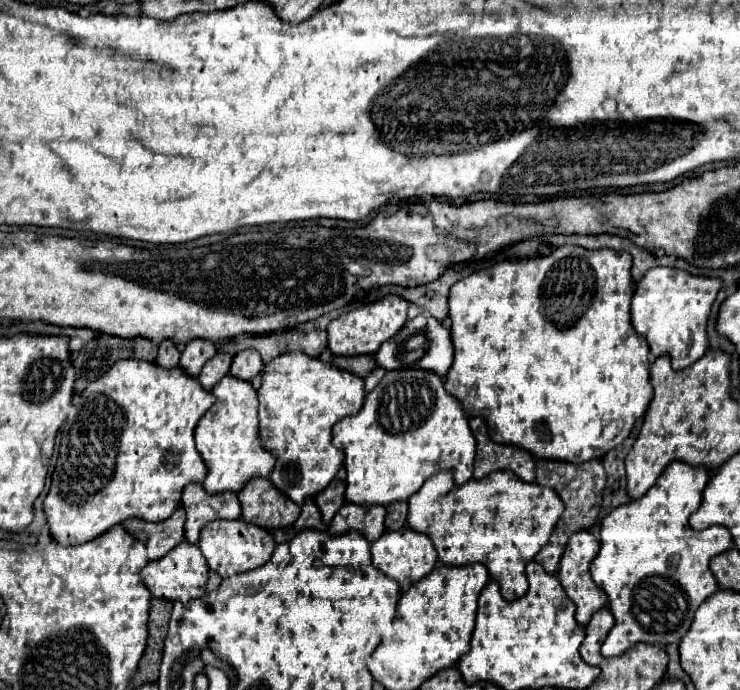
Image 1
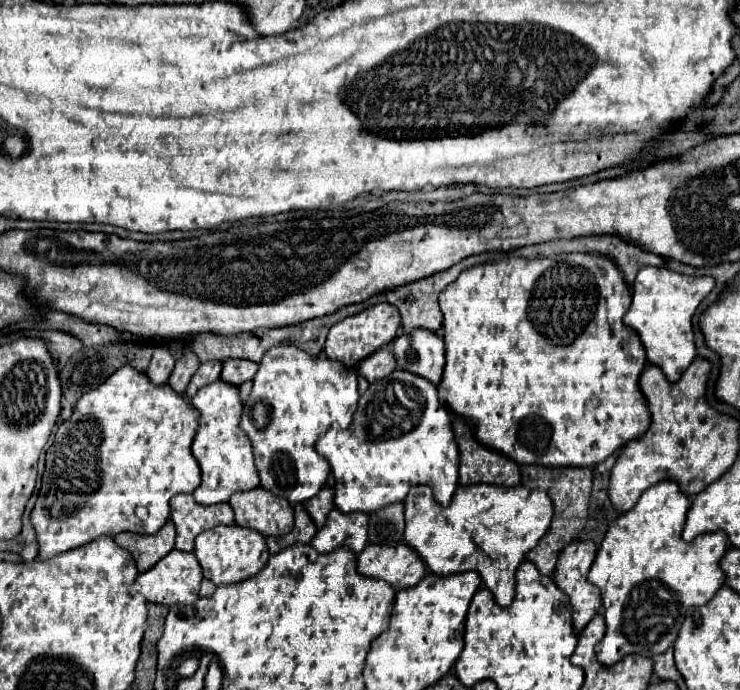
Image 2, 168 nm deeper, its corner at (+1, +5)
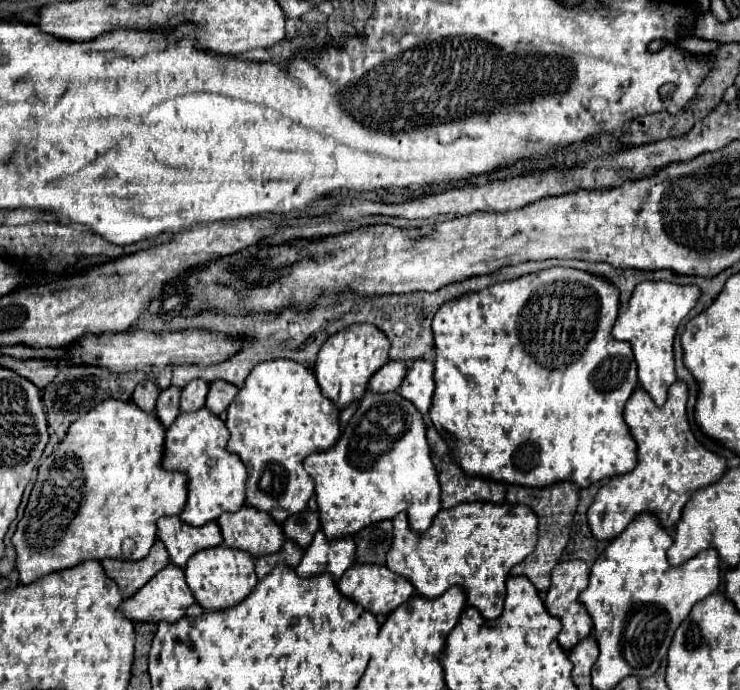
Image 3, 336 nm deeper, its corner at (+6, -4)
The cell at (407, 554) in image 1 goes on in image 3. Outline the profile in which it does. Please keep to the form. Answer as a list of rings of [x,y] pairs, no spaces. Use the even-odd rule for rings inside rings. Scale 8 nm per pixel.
[[[355,563],[337,581],[337,589],[343,597],[349,597],[351,601],[355,601],[357,605],[361,605],[365,611],[369,611],[373,615],[389,615],[393,609],[403,605],[413,595],[413,585],[405,577],[389,571],[385,565]]]

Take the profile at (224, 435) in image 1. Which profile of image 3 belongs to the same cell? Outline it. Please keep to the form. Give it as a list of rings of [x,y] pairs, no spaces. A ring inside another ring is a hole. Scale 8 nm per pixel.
[[[205,407],[195,413],[179,415],[165,433],[163,469],[181,471],[187,475],[187,505],[179,515],[181,521],[193,527],[201,527],[215,521],[223,511],[237,511],[245,505],[245,465],[241,459],[225,451],[229,431],[225,423],[209,413]]]

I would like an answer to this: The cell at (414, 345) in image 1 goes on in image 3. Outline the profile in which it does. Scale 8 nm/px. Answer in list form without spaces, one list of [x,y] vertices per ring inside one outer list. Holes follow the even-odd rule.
[[[423,359],[411,361],[409,373],[403,385],[399,387],[401,397],[407,397],[407,401],[413,401],[413,405],[417,405],[417,411],[421,415],[427,415],[431,407],[431,399],[433,399],[433,389],[435,389],[433,363],[423,361]]]

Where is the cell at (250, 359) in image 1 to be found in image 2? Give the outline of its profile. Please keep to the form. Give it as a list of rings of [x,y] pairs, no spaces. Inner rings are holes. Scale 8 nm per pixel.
[[[230,358],[222,364],[222,374],[220,378],[228,384],[244,384],[246,380],[252,380],[254,374],[258,370],[258,364],[256,362],[250,362],[250,360],[238,360],[238,358]]]

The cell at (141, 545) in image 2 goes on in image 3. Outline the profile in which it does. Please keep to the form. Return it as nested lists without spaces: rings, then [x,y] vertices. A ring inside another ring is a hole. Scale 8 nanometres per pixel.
[[[155,541],[151,547],[149,555],[141,561],[117,561],[117,559],[105,559],[101,565],[105,569],[105,575],[113,579],[121,593],[123,599],[133,597],[153,575],[157,575],[165,565],[169,563],[167,549],[161,541]]]

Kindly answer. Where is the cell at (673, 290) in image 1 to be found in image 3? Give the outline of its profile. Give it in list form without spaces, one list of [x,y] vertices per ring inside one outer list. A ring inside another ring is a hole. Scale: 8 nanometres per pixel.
[[[645,281],[635,287],[629,307],[619,313],[613,337],[627,341],[633,349],[639,373],[639,385],[649,393],[657,407],[667,401],[667,389],[677,381],[673,361],[673,339],[681,319],[695,307],[701,291],[695,285],[675,285],[667,281]]]

